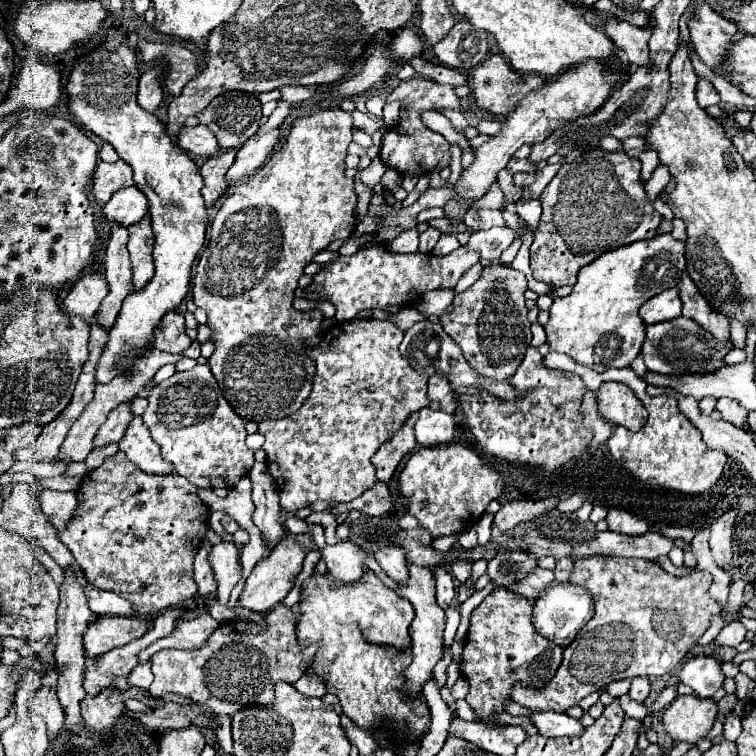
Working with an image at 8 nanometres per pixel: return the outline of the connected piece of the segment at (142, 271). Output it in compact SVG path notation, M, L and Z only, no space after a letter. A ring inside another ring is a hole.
M150 216L142 220L142 224L134 224L134 228L128 228L130 238L128 238L128 252L132 260L132 270L134 270L134 290L142 290L154 276L154 260L152 260L152 246L154 246L154 236L152 236L152 226L150 226Z

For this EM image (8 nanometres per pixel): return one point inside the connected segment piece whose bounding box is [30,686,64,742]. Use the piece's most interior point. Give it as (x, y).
(45, 703)

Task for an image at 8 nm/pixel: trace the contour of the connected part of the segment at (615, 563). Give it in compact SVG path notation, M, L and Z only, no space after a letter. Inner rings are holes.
M590 556L582 560L574 560L574 570L570 574L570 582L586 588L596 606L594 618L578 632L574 644L564 650L564 658L554 678L544 688L530 688L526 682L514 682L510 690L510 698L526 706L530 710L552 710L564 712L576 706L584 696L592 692L600 692L606 684L614 680L638 678L638 676L664 676L674 670L676 664L690 652L690 646L708 630L712 616L720 614L718 602L708 594L712 584L712 574L696 570L686 576L672 576L664 572L658 564L642 558L606 558L606 556Z

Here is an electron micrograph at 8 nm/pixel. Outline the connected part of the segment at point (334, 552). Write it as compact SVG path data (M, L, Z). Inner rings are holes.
M352 540L340 542L336 546L324 546L324 548L314 546L312 550L320 552L320 558L326 562L328 572L334 578L344 582L360 580L362 566L364 566L364 552Z

